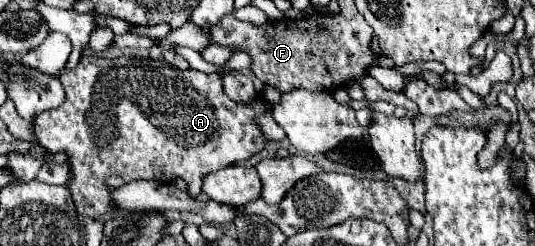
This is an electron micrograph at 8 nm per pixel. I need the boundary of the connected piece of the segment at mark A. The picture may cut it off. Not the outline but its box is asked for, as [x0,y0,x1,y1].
[34,56,270,218]

